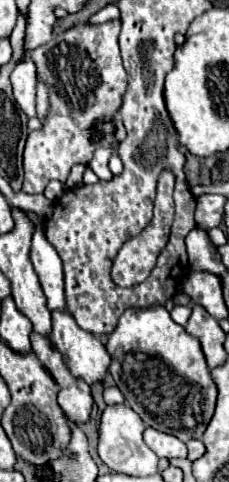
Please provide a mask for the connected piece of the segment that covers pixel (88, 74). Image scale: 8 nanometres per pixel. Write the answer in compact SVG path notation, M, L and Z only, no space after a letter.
M120 21L100 25L82 23L32 51L38 67L38 79L48 87L50 93L50 111L42 119L44 127L40 131L30 131L28 135L24 149L26 177L22 191L42 193L52 179L64 183L72 165L86 165L92 159L96 149L92 127L104 119L114 119L128 85L118 49L118 33Z

